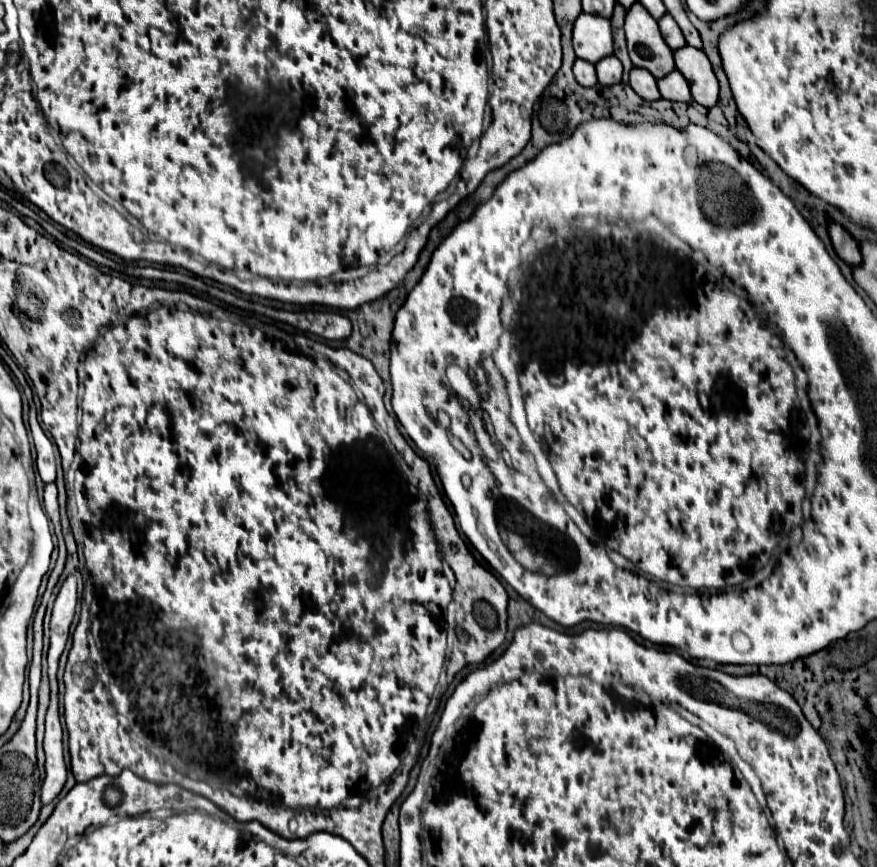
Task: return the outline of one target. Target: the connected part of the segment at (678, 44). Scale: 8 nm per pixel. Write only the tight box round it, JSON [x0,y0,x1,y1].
[659,13,687,51]

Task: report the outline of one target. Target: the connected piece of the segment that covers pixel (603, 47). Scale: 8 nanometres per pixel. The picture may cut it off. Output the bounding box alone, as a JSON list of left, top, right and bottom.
[573,13,613,63]

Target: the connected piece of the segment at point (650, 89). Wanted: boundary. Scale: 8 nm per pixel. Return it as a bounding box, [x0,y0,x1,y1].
[629,67,661,101]

